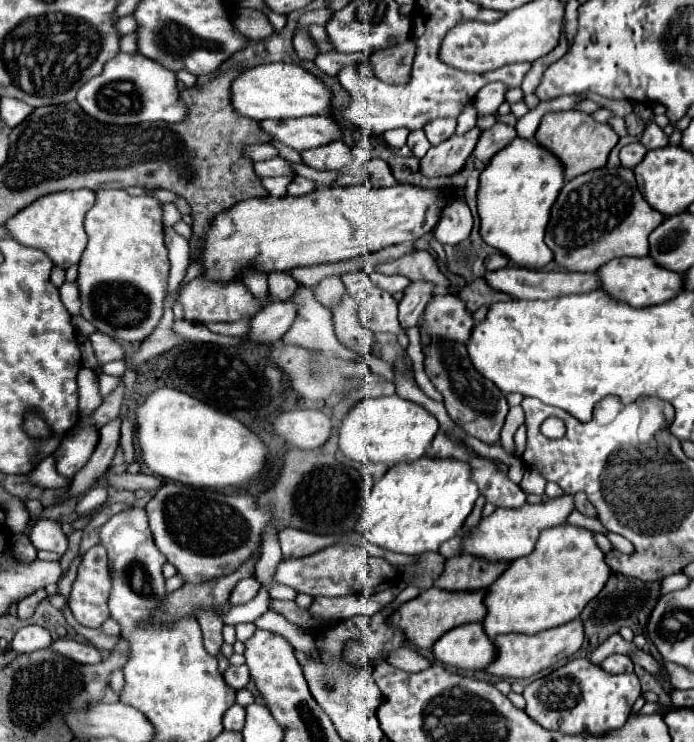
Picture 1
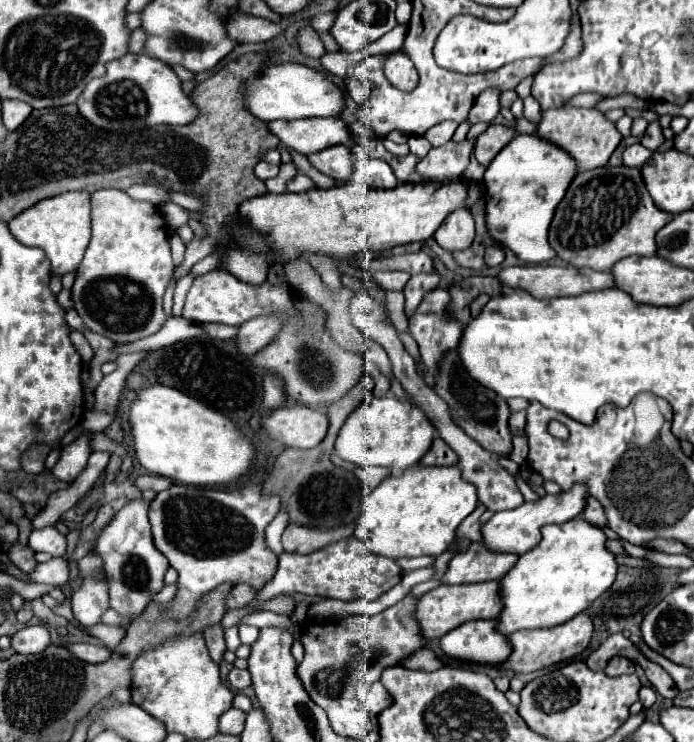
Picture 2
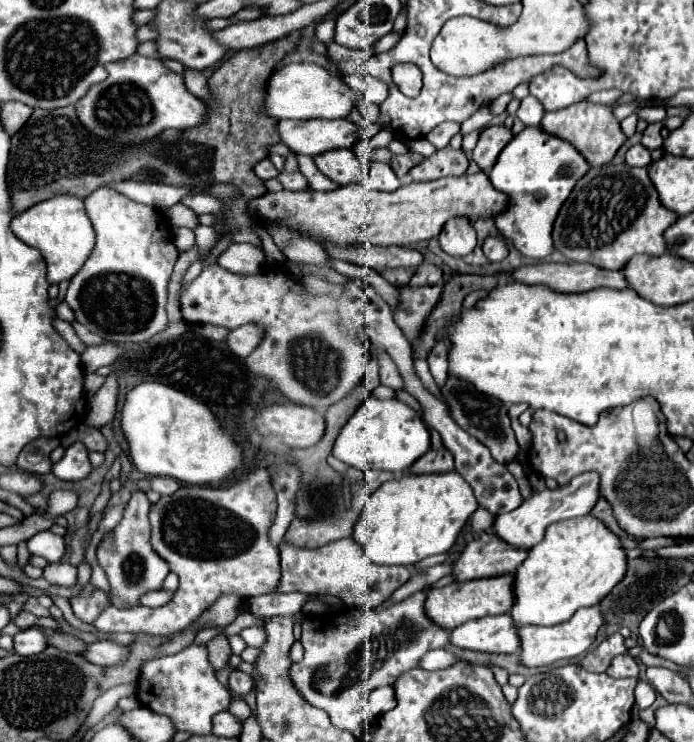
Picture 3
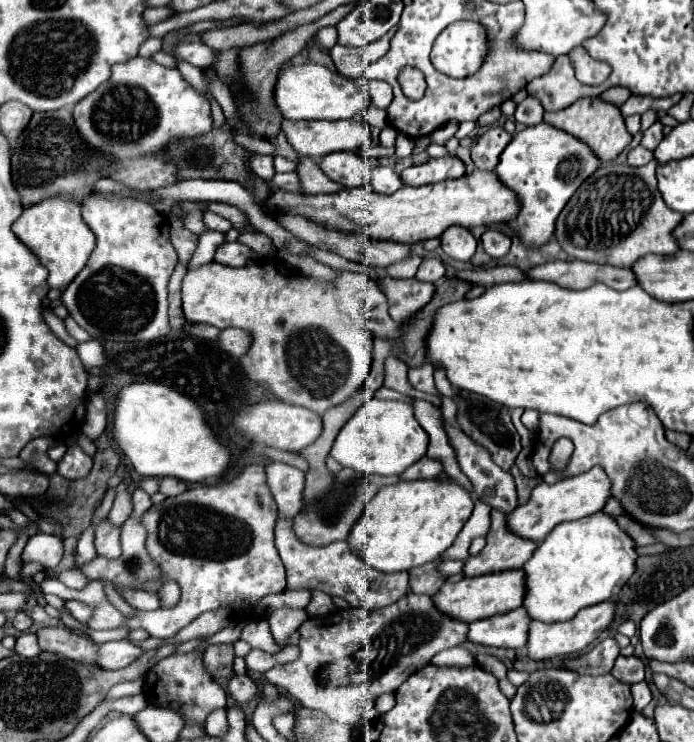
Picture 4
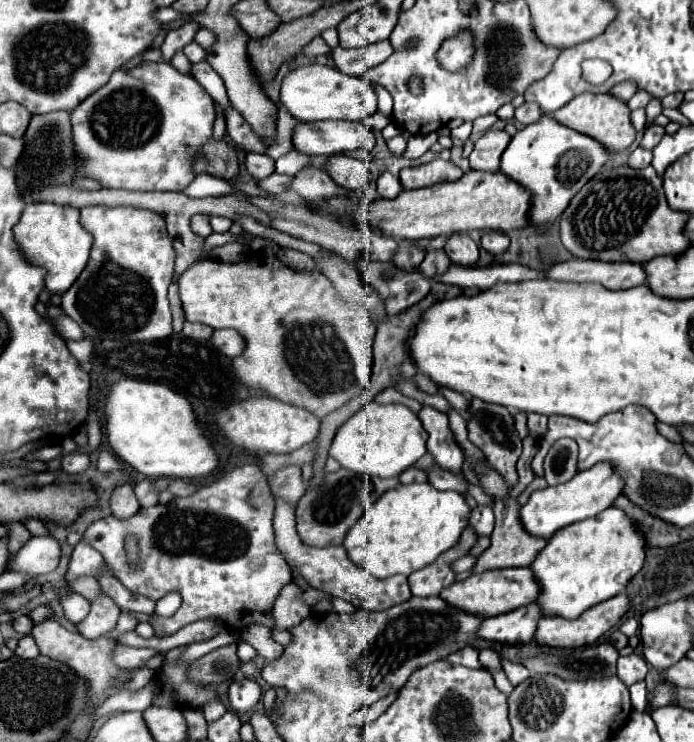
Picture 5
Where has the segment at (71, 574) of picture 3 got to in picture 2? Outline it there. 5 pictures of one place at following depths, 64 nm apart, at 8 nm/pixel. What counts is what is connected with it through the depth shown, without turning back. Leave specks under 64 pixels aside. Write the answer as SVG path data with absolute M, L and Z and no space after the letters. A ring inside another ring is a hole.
M52 558L48 564L38 564L32 574L28 574L32 582L40 584L66 584L70 580L70 568L64 558Z

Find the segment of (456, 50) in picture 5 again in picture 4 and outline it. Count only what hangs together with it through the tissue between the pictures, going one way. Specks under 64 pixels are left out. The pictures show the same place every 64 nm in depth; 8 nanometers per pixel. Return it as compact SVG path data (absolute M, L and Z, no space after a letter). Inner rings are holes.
M454 22L434 42L432 64L436 70L462 78L474 74L488 54L488 38L478 22Z

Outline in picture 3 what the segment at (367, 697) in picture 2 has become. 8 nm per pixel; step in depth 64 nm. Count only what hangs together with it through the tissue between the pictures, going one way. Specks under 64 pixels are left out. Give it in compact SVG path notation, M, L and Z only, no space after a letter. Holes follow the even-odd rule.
M378 688L376 692L372 692L370 696L370 712L374 716L384 714L388 710L392 710L396 706L396 698L394 698L394 688Z

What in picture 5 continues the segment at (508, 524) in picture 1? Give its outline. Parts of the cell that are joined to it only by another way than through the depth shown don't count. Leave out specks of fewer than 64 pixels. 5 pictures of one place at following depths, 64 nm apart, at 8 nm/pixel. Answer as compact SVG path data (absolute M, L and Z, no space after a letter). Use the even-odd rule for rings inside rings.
M598 462L596 466L578 472L572 480L560 486L550 486L550 488L534 492L528 504L522 506L520 520L530 534L540 538L550 538L556 530L568 524L580 522L584 518L592 518L600 514L602 510L610 508L614 500L622 494L622 488L624 488L624 480L620 478L620 474L608 462Z

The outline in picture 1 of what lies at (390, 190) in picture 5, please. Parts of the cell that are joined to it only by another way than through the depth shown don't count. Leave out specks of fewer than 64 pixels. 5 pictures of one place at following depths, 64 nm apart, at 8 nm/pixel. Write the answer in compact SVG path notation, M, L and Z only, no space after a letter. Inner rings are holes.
M370 158L366 162L366 174L374 186L394 186L396 184L390 166L380 158Z

